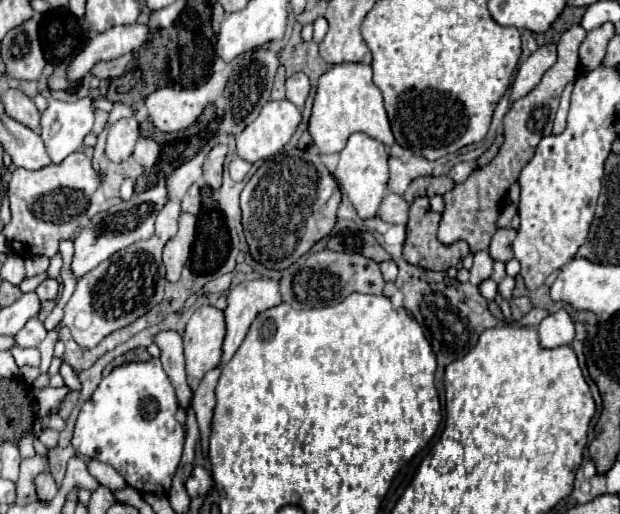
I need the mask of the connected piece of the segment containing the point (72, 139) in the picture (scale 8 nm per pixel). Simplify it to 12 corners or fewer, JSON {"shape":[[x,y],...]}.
{"shape":[[51,98],[41,138],[53,164],[83,146],[93,102]]}

